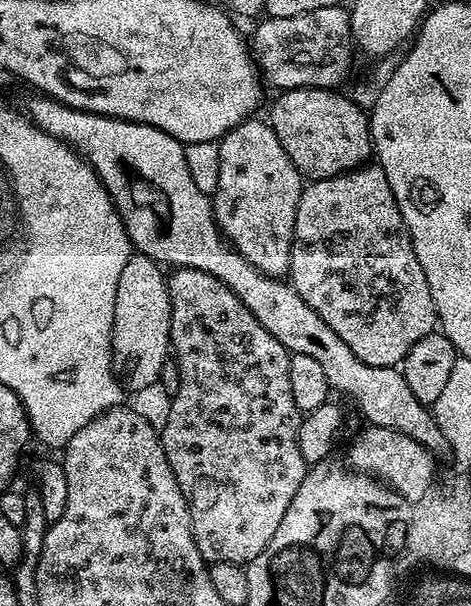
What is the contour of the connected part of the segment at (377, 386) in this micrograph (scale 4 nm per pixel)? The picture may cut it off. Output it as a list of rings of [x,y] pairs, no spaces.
[[[33,96],[27,114],[38,128],[55,136],[60,142],[69,143],[93,167],[101,186],[109,193],[136,253],[146,254],[165,268],[193,268],[215,276],[223,284],[227,284],[227,288],[231,288],[235,296],[239,296],[239,300],[252,312],[255,320],[259,320],[259,324],[263,324],[263,328],[267,328],[267,332],[271,332],[271,336],[275,336],[275,340],[279,340],[279,344],[283,344],[290,355],[302,354],[317,360],[330,387],[341,394],[349,394],[350,400],[357,405],[358,412],[366,418],[369,426],[391,428],[403,436],[411,436],[411,440],[427,447],[430,452],[436,451],[437,444],[442,441],[440,430],[432,420],[427,420],[426,407],[415,400],[411,388],[407,388],[404,373],[397,366],[363,364],[353,355],[351,348],[347,348],[347,344],[343,344],[343,340],[339,340],[339,336],[335,336],[335,332],[331,332],[331,328],[327,328],[327,324],[319,320],[317,313],[307,308],[305,301],[294,292],[288,281],[260,274],[243,255],[229,245],[225,235],[217,228],[210,195],[201,192],[191,178],[185,155],[186,147],[182,142],[167,136],[167,132],[159,128],[108,118],[102,114],[88,114],[44,96]]]

